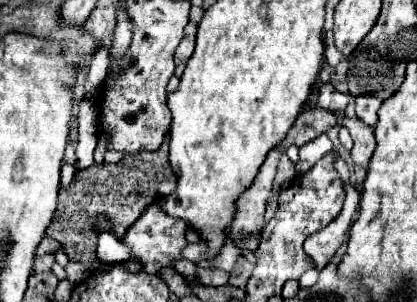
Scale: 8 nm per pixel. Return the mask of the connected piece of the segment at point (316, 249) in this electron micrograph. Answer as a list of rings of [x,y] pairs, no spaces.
[[[344,183],[344,191],[346,191],[346,201],[344,201],[340,215],[328,227],[324,227],[318,233],[312,233],[304,241],[304,251],[318,269],[324,269],[326,263],[336,253],[336,249],[344,243],[344,237],[356,215],[356,209],[360,203],[360,193],[356,191],[356,187],[352,183]]]

